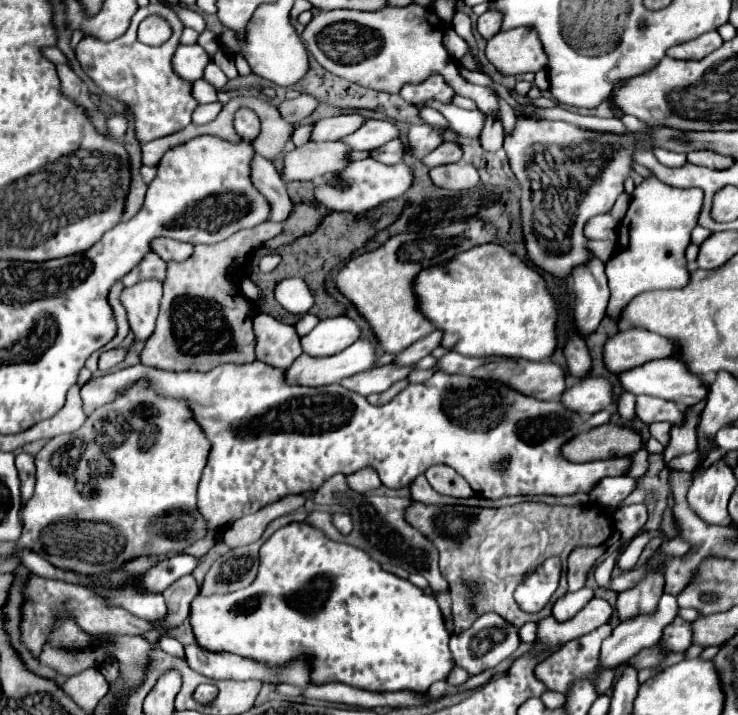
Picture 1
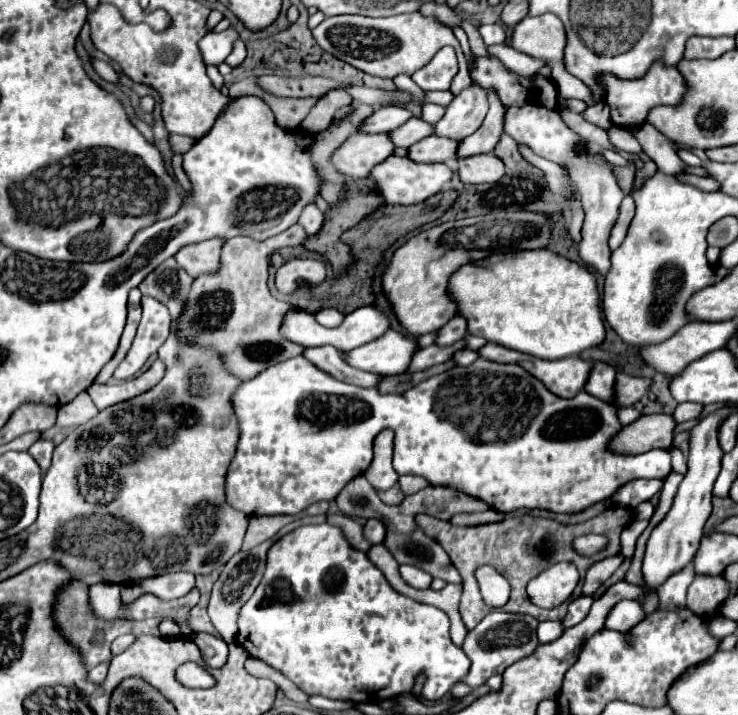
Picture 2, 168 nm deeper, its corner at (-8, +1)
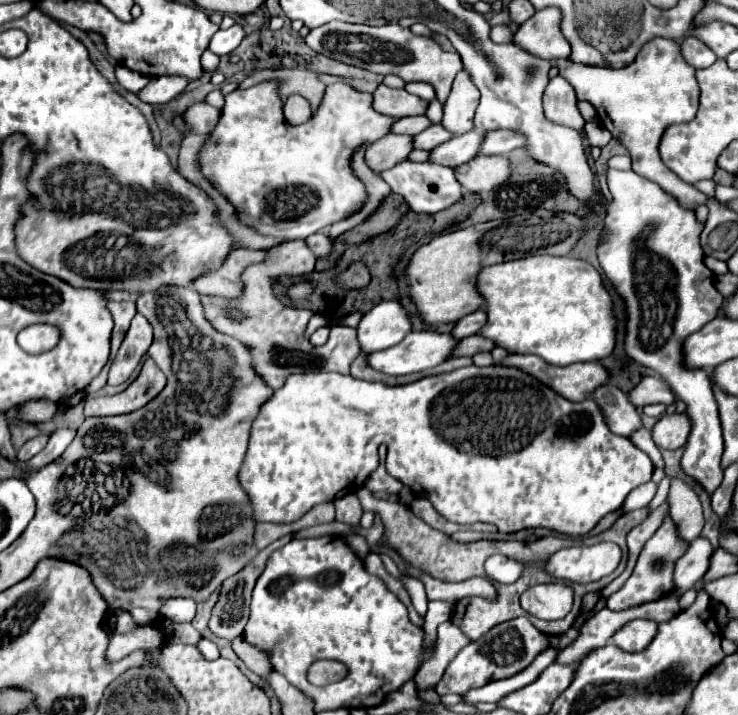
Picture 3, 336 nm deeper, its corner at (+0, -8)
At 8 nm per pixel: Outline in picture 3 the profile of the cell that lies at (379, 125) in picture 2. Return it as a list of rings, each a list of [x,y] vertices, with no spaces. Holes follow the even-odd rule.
[[[420,115],[420,117],[402,117],[402,119],[396,119],[390,127],[390,133],[396,133],[396,135],[416,135],[420,131],[424,131],[426,127],[430,125],[430,121]]]

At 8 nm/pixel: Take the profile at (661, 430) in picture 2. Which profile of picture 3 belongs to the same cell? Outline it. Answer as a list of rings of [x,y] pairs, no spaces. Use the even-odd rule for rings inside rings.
[[[686,413],[664,415],[652,429],[652,441],[660,449],[678,449],[686,443],[690,433],[690,419]]]

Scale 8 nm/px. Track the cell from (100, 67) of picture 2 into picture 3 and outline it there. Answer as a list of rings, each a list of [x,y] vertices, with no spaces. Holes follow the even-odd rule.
[[[116,65],[114,75],[116,75],[116,81],[118,81],[124,89],[128,89],[128,91],[132,91],[132,93],[138,93],[138,91],[150,81],[150,77],[144,77],[144,75],[140,75],[140,73],[136,73],[136,71],[130,71],[130,69],[122,67],[122,65]]]

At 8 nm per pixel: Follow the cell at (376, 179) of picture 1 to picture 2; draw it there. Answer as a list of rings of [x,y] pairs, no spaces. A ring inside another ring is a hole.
[[[392,156],[386,162],[372,168],[370,178],[374,178],[380,186],[380,194],[386,204],[420,204],[430,196],[438,194],[444,184],[452,180],[456,172],[444,162],[414,162],[408,156]]]

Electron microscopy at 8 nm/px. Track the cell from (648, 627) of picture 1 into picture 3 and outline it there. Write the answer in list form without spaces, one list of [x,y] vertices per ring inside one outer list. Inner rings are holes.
[[[698,537],[690,543],[688,551],[676,561],[672,595],[682,597],[686,591],[694,589],[694,583],[700,581],[708,569],[708,559],[710,559],[712,551],[714,551],[714,547],[704,537]]]

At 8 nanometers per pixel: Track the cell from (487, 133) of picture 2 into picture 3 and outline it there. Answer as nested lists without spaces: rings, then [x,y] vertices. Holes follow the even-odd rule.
[[[484,131],[478,155],[508,155],[512,149],[524,147],[524,137],[516,131]]]

